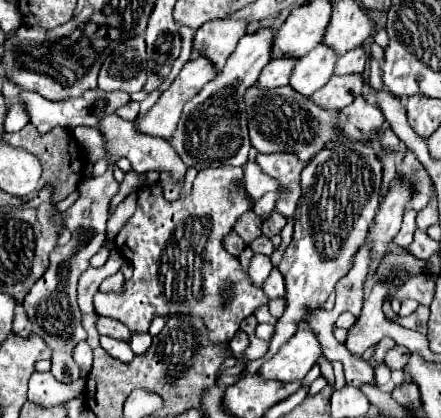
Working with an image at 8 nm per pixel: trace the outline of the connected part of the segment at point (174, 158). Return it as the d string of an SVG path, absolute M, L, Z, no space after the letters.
M112 114L112 118L102 118L100 124L96 126L100 128L100 132L104 132L104 146L108 146L108 158L100 158L100 162L94 164L94 176L100 176L106 172L106 168L114 162L118 162L120 158L128 158L132 164L132 170L138 174L144 172L168 172L172 176L174 182L180 182L186 176L186 166L184 162L178 158L178 154L172 150L172 146L168 146L162 138L152 138L146 134L138 134L132 126L132 122L122 120L120 116Z

